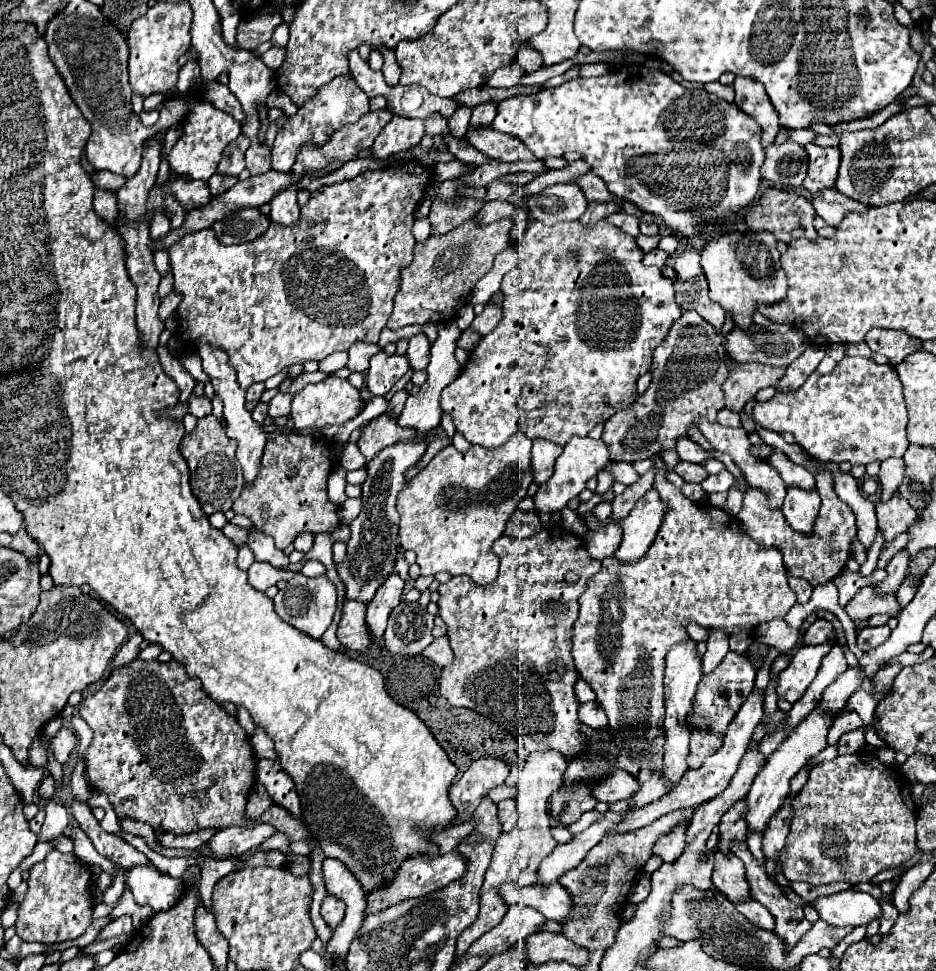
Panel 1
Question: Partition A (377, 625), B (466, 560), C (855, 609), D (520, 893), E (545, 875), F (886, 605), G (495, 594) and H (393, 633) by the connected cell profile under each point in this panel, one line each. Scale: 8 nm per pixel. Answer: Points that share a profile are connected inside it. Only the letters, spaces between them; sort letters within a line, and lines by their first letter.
A
B
C F
D
E
G
H

